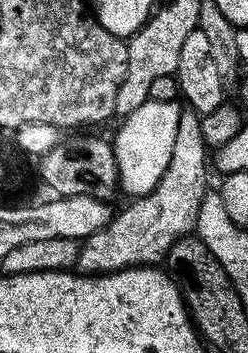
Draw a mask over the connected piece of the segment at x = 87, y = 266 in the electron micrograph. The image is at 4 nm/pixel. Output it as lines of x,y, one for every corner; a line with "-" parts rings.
183,107
178,120
172,158
164,176
150,194
139,195
122,212
111,217
108,225
81,241
77,269
81,273
110,273
132,266
159,265
166,251
196,226
201,202
208,191
208,147
203,138
201,117

